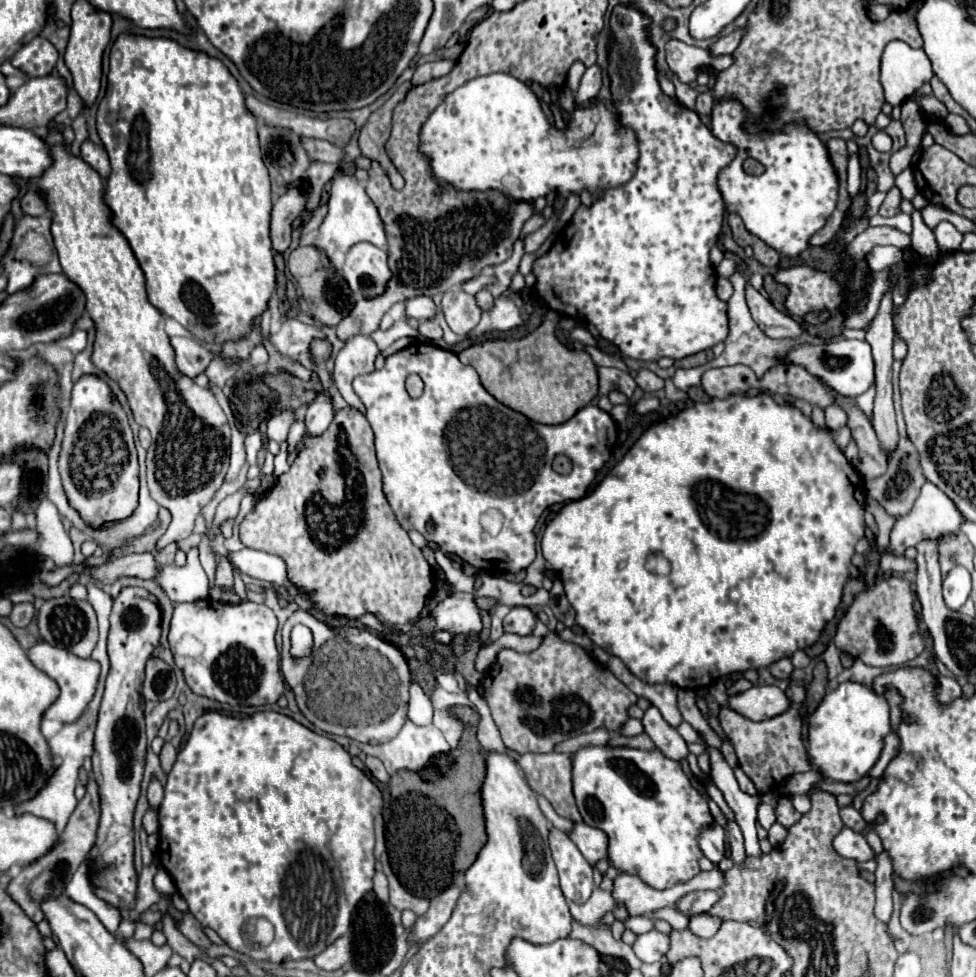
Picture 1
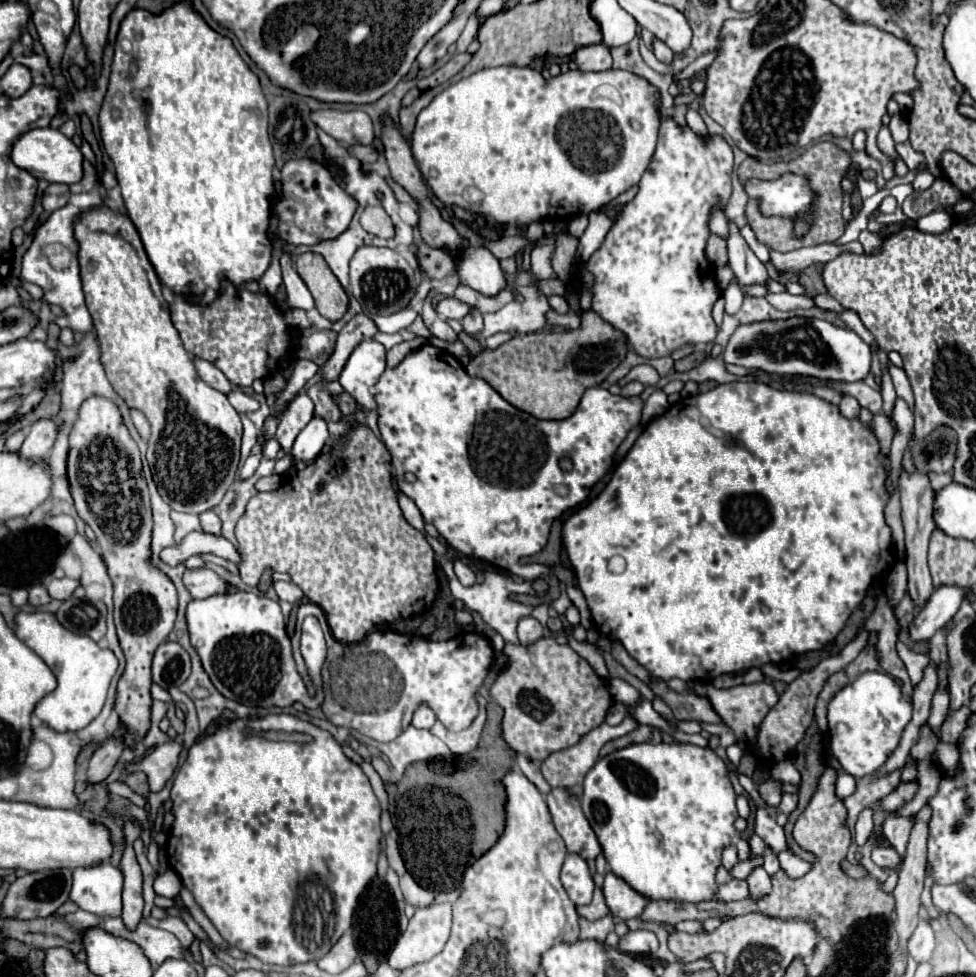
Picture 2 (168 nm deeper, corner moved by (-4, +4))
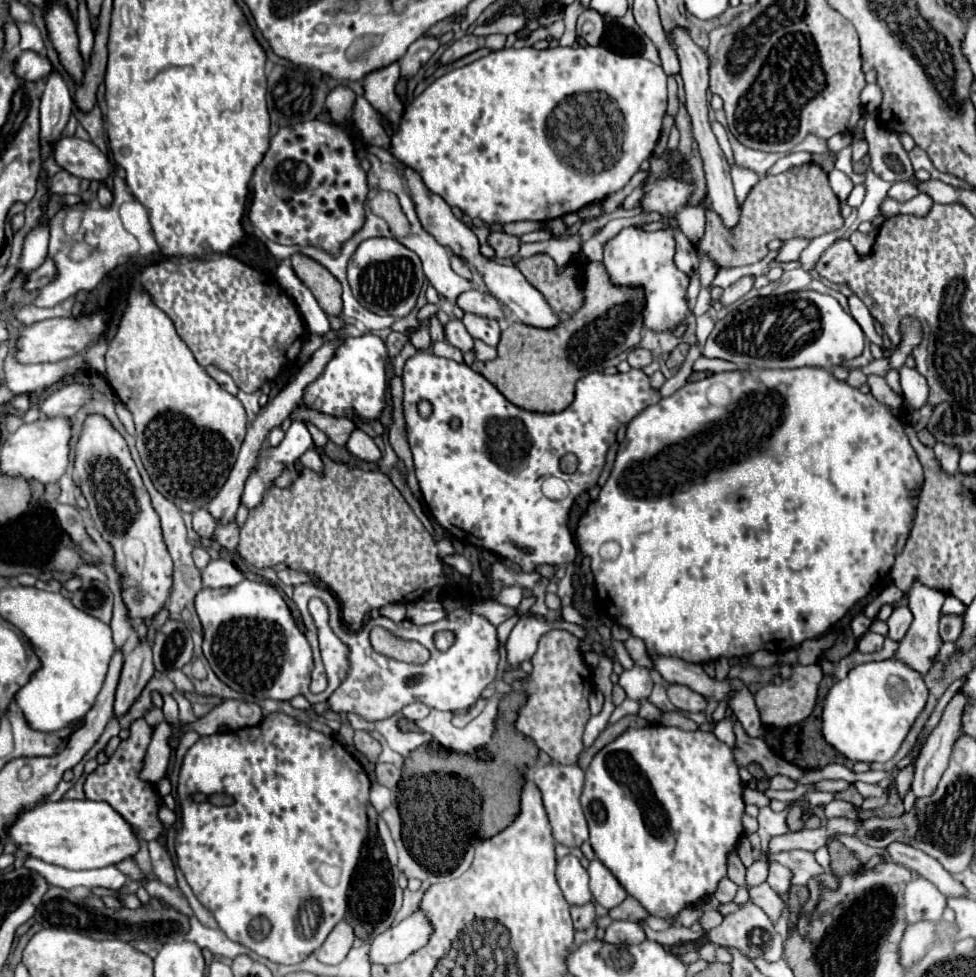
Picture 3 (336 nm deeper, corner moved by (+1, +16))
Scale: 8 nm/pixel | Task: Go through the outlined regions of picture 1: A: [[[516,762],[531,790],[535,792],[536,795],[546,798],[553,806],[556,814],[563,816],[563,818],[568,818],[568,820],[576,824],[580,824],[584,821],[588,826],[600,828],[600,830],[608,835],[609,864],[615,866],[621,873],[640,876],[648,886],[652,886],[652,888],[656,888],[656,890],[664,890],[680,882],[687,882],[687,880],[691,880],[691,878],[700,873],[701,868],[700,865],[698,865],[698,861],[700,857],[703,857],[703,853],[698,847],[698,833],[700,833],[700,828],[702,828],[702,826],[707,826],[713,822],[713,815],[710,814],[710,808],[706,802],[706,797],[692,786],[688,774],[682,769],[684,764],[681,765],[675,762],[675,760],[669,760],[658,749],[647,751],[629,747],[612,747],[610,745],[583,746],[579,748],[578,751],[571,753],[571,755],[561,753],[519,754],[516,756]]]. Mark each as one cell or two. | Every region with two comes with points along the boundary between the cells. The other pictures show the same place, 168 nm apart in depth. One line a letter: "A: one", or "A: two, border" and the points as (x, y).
A: two, border (571, 755), (570, 780), (572, 794), (577, 810), (583, 820)

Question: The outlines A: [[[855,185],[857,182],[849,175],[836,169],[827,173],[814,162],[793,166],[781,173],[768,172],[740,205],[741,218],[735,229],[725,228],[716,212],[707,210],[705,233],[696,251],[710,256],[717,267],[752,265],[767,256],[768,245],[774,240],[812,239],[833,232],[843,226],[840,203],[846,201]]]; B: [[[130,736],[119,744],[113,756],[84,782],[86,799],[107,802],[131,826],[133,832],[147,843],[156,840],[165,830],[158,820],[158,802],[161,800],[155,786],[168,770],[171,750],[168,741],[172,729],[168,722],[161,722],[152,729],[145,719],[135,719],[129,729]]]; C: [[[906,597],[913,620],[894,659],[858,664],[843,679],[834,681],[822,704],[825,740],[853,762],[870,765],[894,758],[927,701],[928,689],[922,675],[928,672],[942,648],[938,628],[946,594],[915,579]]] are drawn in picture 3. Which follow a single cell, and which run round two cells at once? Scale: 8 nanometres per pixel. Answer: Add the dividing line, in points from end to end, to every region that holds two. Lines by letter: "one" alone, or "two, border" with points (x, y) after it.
A: two, border (828, 173), (827, 179), (830, 188), (840, 202)
B: two, border (154, 729), (137, 772), (137, 776), (142, 781), (150, 782), (154, 786)
C: two, border (894, 659), (899, 659), (921, 675)

